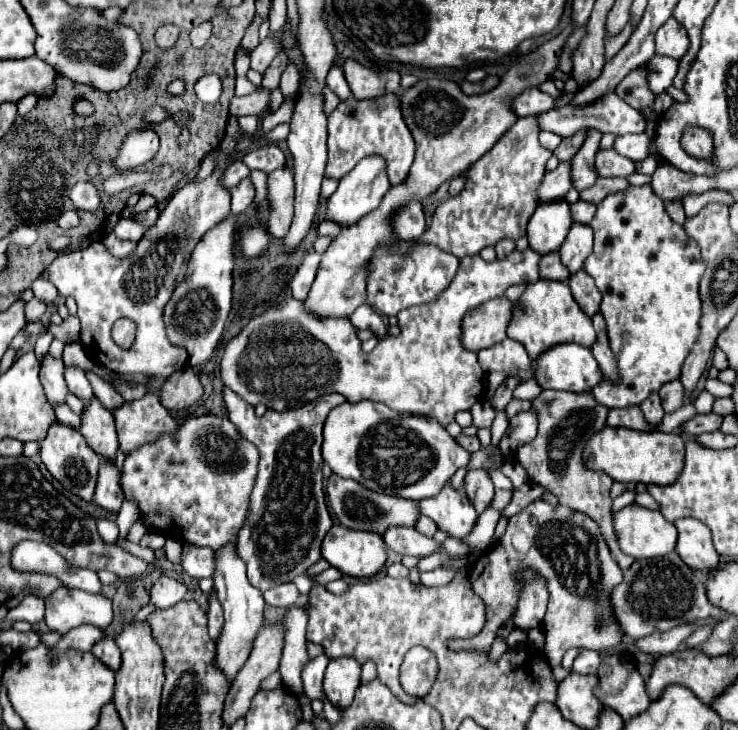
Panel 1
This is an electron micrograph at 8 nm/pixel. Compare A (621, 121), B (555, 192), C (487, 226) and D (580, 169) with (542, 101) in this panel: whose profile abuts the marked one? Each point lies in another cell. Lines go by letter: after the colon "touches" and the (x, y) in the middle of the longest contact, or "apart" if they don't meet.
A: touches (545, 110)
B: apart
C: touches (527, 114)
D: apart

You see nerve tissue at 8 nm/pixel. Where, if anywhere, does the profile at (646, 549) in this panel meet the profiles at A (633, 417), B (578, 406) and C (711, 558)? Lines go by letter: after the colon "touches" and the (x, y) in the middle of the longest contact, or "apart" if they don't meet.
A: apart
B: touches (617, 539)
C: touches (677, 536)

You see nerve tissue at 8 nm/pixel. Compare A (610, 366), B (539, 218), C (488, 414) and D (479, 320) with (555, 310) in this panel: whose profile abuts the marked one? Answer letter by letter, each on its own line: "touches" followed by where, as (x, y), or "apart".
A: touches (595, 332)
B: apart
C: apart
D: touches (510, 319)

